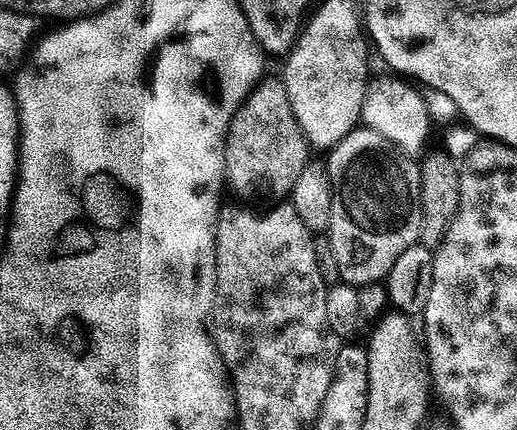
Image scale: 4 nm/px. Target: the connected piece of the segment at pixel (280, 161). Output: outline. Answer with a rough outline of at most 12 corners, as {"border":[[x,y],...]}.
{"border":[[279,76],[240,104],[224,179],[244,201],[280,203],[310,146]]}

